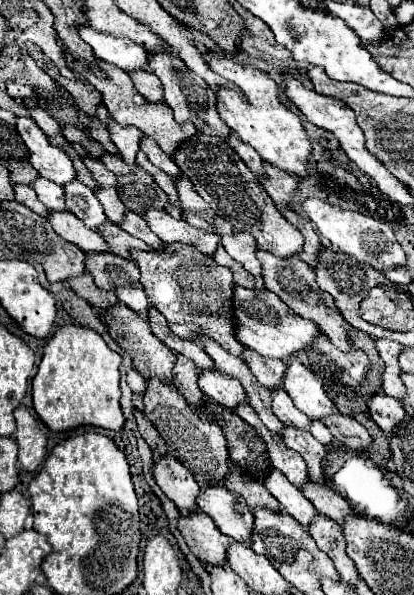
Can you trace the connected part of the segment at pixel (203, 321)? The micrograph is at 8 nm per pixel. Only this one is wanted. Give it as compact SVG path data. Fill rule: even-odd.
M169 243L165 251L131 251L131 259L141 271L143 291L153 307L157 307L171 331L181 339L199 341L199 335L207 335L217 341L225 351L235 357L241 357L245 349L243 343L235 337L235 319L233 319L233 273L227 267L217 265L209 255L203 255L195 247Z

